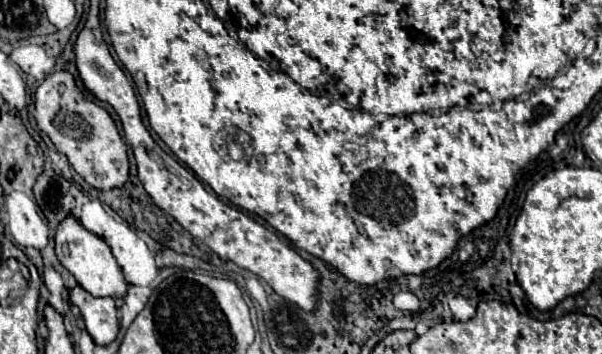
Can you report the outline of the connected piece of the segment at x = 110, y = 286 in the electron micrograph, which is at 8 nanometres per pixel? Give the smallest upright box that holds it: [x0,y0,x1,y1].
[56,216,128,298]

